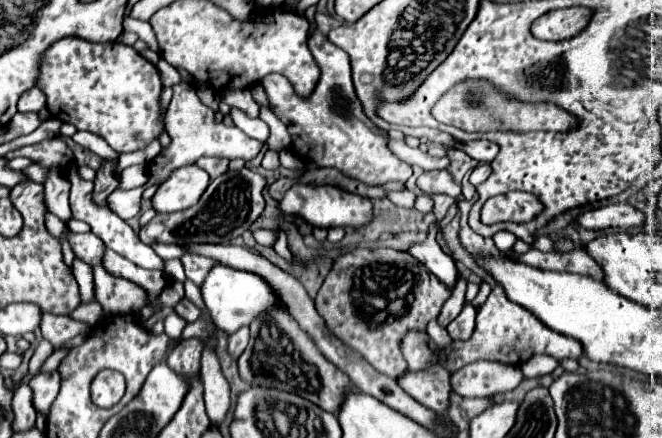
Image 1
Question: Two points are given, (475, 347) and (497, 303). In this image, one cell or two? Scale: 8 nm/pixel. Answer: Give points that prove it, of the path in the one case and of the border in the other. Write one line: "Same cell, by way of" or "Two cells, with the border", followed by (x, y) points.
Same cell, by way of (496, 340)

